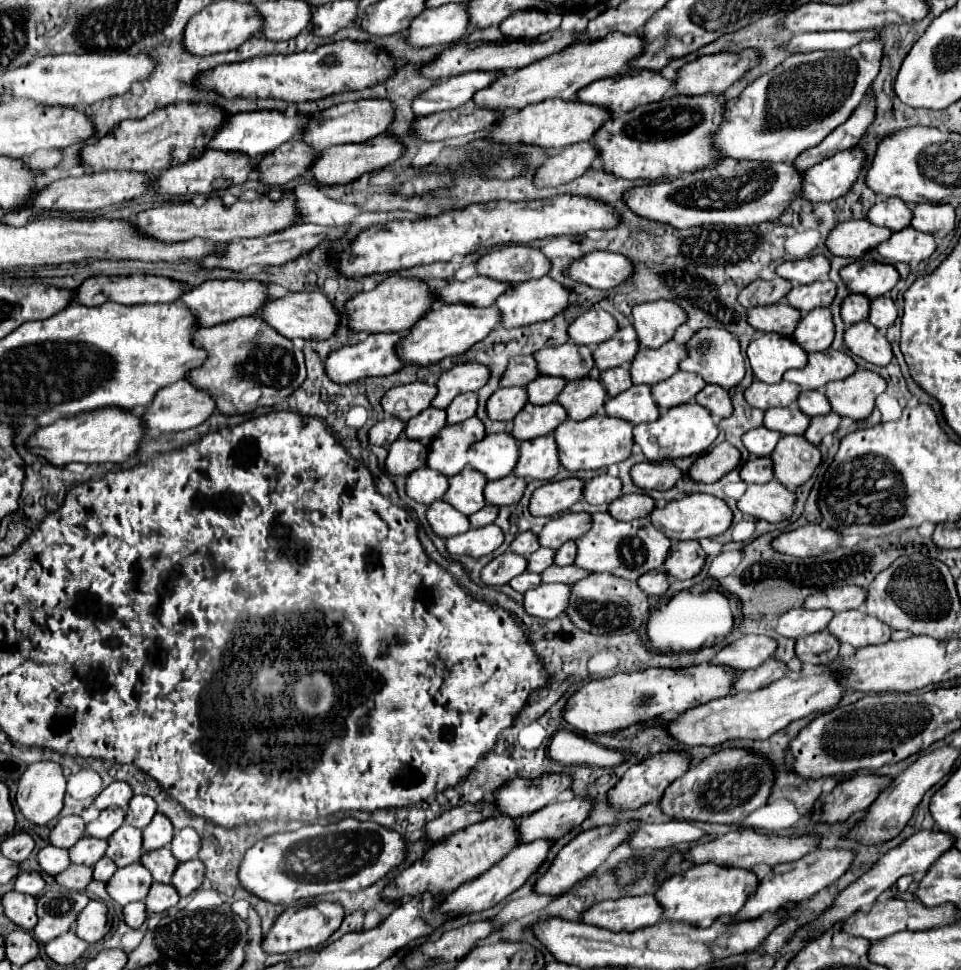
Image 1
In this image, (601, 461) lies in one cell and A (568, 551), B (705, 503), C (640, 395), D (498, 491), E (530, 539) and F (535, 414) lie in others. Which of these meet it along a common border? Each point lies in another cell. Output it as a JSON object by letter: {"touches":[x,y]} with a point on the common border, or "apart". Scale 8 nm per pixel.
{"A":"apart","B":"apart","C":{"touches":[617,418]},"D":"apart","E":"apart","F":{"touches":[560,425]}}

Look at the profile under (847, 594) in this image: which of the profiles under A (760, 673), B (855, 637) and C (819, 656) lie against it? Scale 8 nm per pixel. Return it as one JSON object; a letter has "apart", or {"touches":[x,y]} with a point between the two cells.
{"A":"apart","B":{"touches":[847,610]},"C":"apart"}

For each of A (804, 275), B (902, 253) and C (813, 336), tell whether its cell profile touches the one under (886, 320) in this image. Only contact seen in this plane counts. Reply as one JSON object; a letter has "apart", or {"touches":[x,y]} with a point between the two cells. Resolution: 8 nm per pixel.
{"A":"apart","B":"apart","C":"apart"}

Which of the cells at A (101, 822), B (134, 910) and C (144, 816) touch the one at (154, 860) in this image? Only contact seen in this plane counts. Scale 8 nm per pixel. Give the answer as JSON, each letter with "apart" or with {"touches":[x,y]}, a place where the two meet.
{"A":"apart","B":"apart","C":"apart"}

